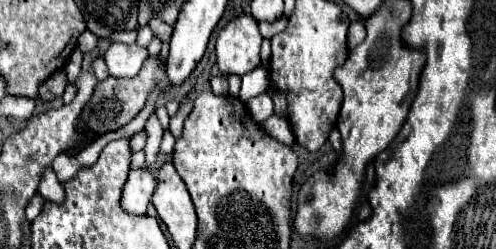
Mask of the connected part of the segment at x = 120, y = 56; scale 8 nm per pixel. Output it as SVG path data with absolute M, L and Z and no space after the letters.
M113 43L105 53L105 63L113 77L135 77L147 57L149 57L147 47L141 47L137 43L133 45Z

